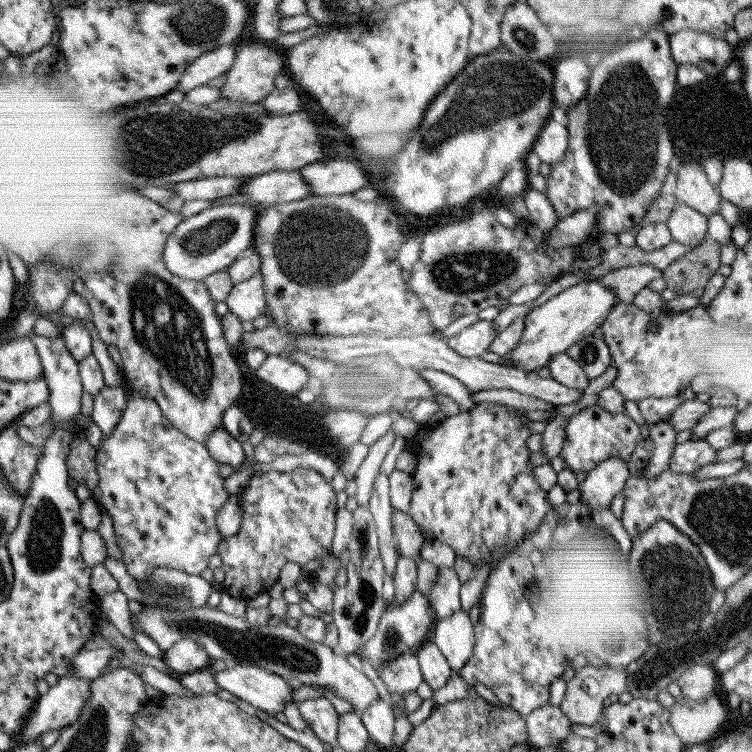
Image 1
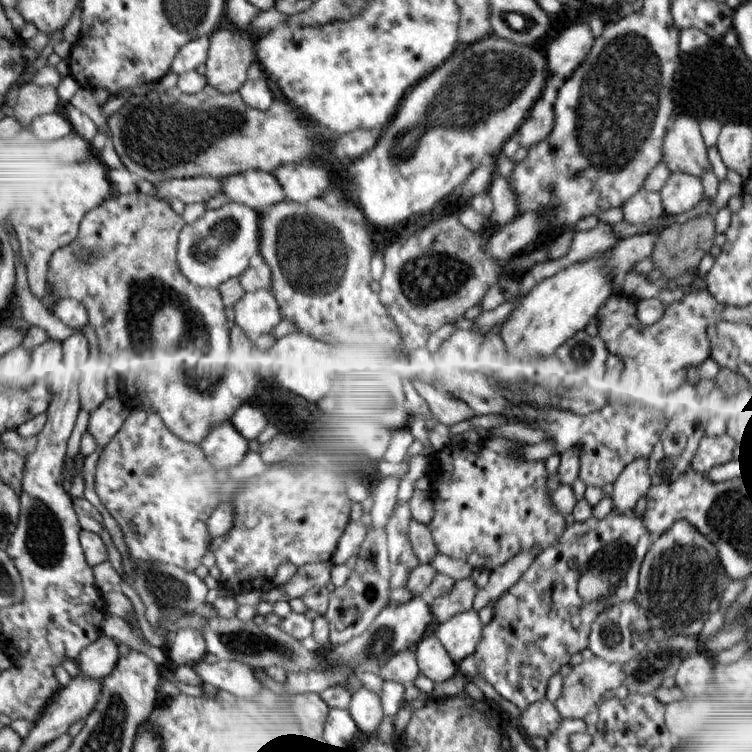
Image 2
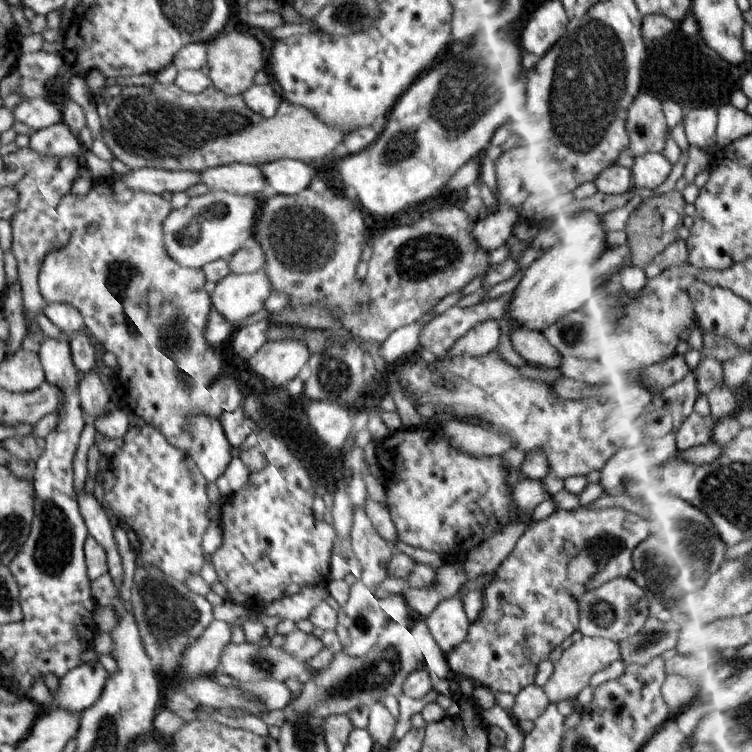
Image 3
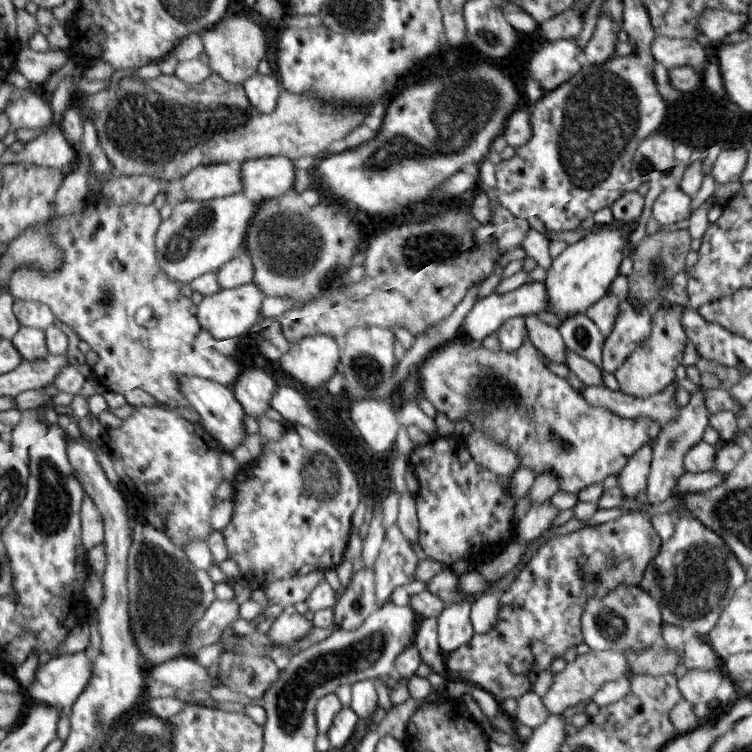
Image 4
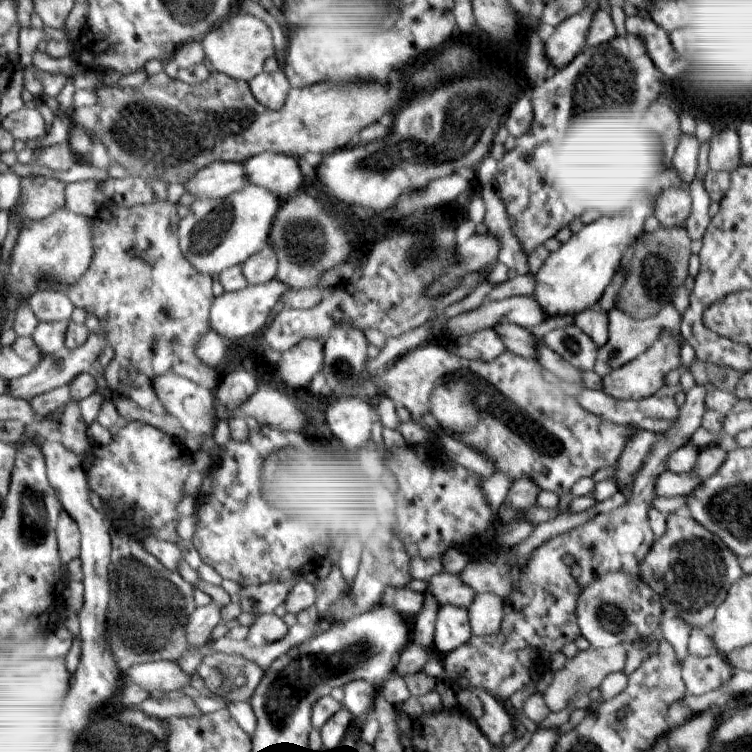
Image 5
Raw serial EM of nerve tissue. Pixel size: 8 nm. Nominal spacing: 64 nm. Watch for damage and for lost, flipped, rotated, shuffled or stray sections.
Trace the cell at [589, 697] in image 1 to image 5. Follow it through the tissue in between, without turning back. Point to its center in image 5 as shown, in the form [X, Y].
[585, 672]

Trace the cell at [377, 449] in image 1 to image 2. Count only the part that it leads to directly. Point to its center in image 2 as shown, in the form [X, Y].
[385, 495]

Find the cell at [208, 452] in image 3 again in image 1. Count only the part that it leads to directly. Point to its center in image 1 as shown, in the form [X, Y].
[221, 447]

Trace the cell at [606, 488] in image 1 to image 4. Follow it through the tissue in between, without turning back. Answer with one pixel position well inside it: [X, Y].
[634, 479]

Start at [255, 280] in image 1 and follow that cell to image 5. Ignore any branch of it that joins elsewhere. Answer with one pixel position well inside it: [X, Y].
[235, 315]

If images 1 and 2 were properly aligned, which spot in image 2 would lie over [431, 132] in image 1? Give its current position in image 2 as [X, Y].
[407, 131]

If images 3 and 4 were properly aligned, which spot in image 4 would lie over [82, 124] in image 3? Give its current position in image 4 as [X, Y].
[81, 127]

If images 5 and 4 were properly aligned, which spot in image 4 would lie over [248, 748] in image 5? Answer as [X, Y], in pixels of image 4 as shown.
[258, 745]

